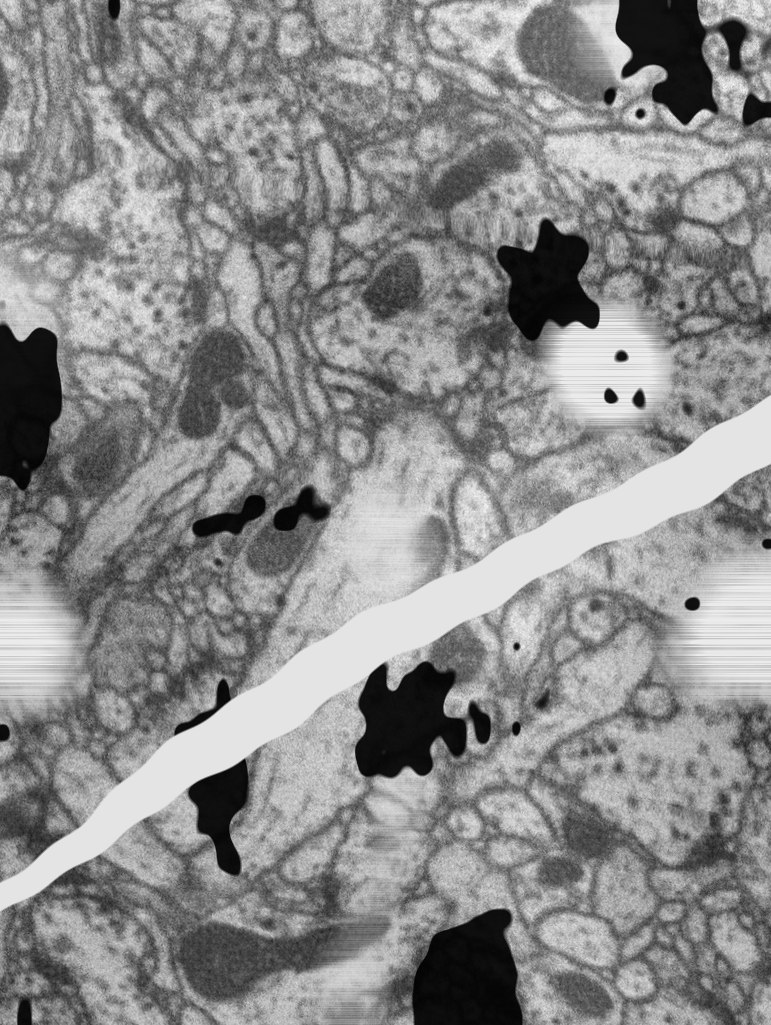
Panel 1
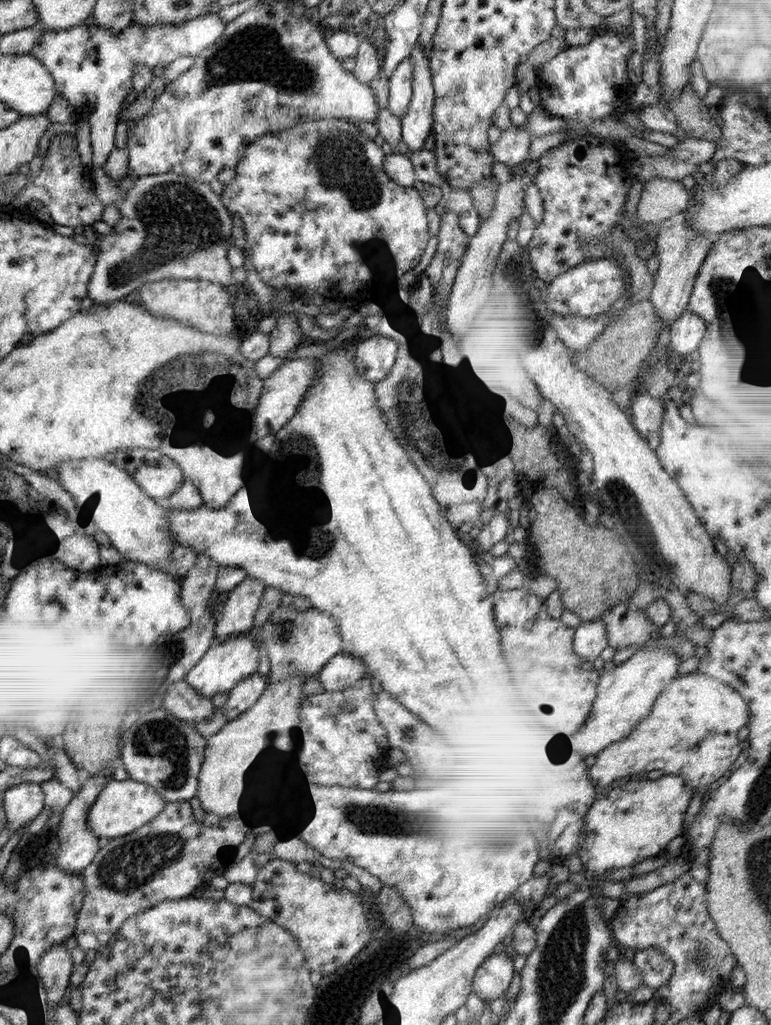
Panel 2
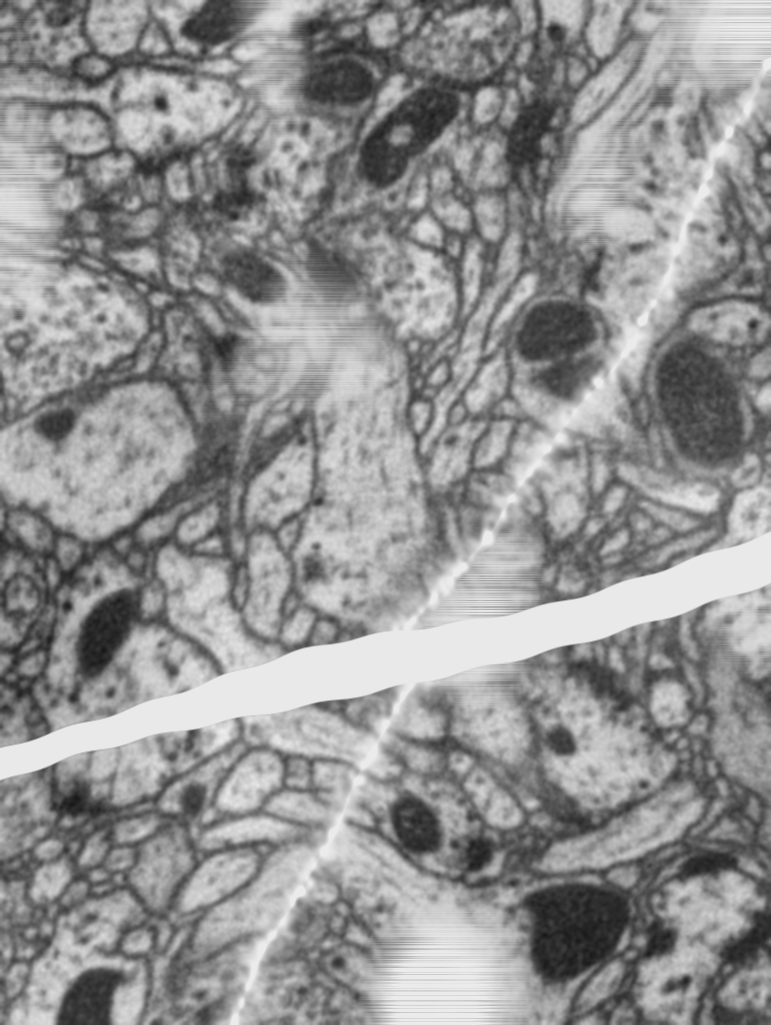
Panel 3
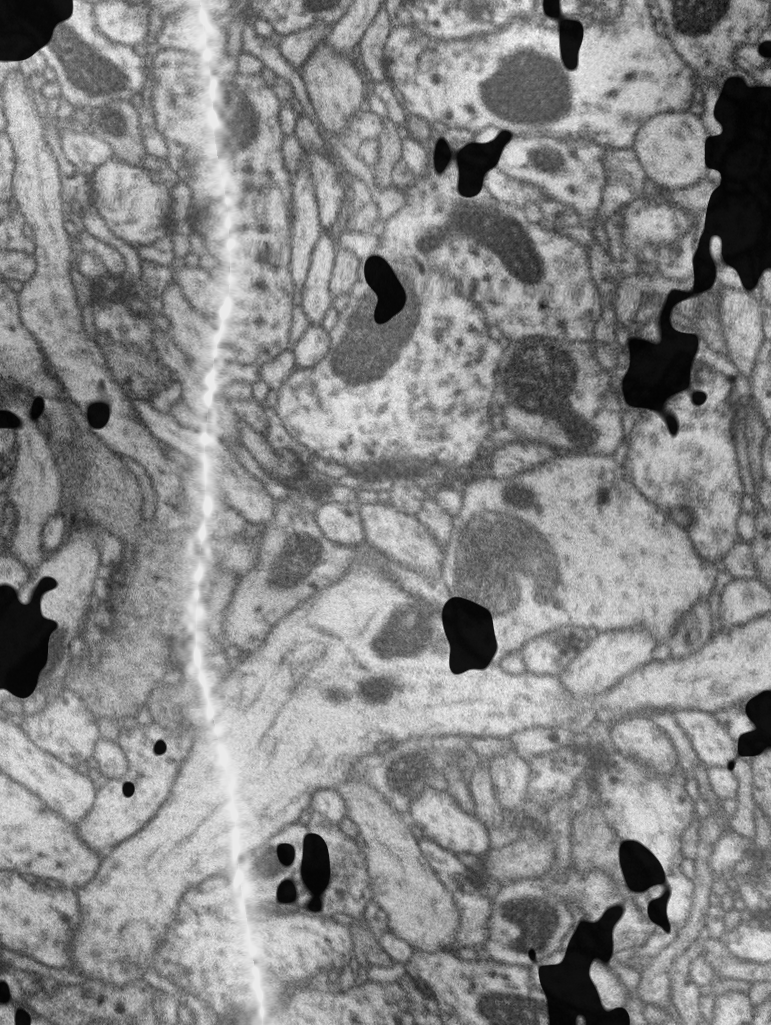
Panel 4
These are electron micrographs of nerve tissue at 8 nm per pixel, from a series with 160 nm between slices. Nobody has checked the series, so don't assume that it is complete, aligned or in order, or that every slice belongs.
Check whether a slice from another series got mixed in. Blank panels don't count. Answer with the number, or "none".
none

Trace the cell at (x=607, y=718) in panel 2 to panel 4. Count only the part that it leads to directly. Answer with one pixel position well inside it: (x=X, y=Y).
(x=67, y=792)

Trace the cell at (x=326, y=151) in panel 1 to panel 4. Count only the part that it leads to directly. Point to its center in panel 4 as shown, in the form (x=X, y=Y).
(x=316, y=297)

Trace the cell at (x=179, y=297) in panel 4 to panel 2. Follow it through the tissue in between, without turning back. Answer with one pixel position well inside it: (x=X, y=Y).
(x=472, y=290)

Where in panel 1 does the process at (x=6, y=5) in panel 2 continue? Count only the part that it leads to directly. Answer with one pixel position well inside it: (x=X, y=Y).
(x=721, y=131)

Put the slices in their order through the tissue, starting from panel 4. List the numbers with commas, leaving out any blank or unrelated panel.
4, 2, 1, 3

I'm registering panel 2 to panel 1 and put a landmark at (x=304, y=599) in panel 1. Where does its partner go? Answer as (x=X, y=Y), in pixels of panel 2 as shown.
(x=418, y=510)

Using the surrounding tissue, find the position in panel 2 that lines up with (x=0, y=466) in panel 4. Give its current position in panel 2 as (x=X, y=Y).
(x=686, y=353)

